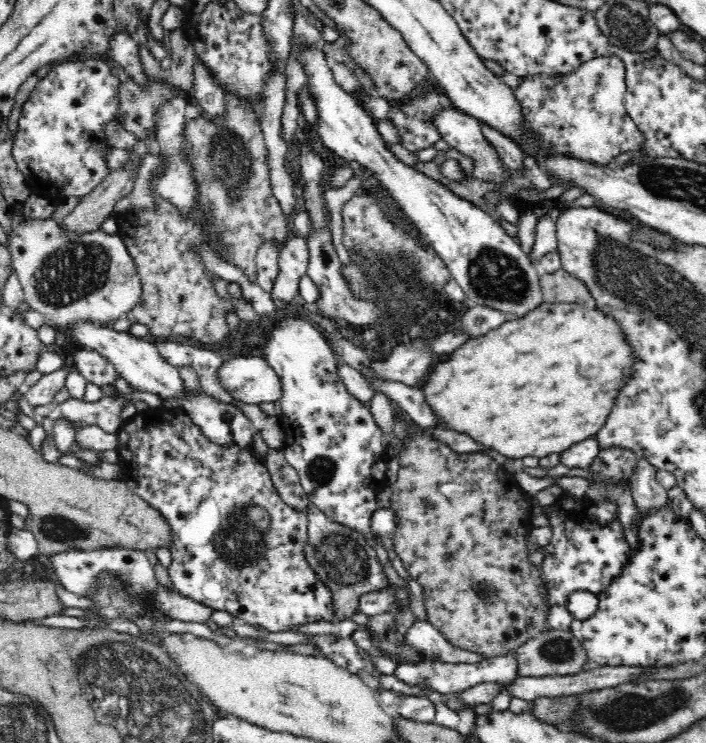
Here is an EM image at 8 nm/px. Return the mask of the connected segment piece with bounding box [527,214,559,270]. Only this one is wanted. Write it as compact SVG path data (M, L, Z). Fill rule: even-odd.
M544 215L538 219L536 225L535 240L527 257L534 268L542 270L543 258L551 252L559 250L559 240L556 236L556 225L550 215Z

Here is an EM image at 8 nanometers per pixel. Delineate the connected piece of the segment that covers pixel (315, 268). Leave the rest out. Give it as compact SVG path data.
M301 145L301 179L304 198L304 210L308 213L308 219L310 219L310 230L306 232L306 245L308 245L308 266L305 272L312 281L318 291L318 298L315 302L318 307L318 312L322 314L319 316L319 321L323 321L324 318L333 320L334 318L344 318L348 323L360 328L369 326L369 321L372 320L372 316L376 316L376 308L368 306L368 304L362 304L356 302L356 299L352 298L352 294L349 294L348 285L344 282L344 277L340 274L340 258L336 253L336 248L332 243L332 229L330 228L330 208L328 202L326 202L326 188L324 188L324 180L327 178L327 168L324 166L324 161L320 160L320 156L315 152L308 151L308 148L304 148Z

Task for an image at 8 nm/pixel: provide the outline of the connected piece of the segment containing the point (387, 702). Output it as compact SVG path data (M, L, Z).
M385 690L377 696L378 707L386 715L394 718L404 716L420 722L433 723L437 707L427 697L406 695L393 690Z

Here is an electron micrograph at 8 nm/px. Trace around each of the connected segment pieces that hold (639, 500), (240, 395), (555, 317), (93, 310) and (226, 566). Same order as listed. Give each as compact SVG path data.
M640 459L639 471L631 480L631 495L638 510L646 515L668 509L668 489L665 489L657 480L657 469L645 459Z
M253 356L252 358L233 358L225 362L224 368L220 370L222 384L236 399L247 403L258 405L270 403L277 405L284 398L284 385L280 376L274 368L268 365L264 358Z
M542 302L536 308L532 308L530 312L526 312L524 316L506 321L500 328L476 337L471 343L464 344L464 347L460 347L460 352L454 352L450 356L444 357L441 363L434 368L431 376L424 381L423 391L425 400L440 416L444 416L444 420L448 422L448 428L468 432L478 442L495 448L510 459L522 459L523 456L530 455L538 456L541 459L552 452L562 452L578 442L596 439L602 427L610 419L616 404L619 403L620 390L624 386L628 386L628 382L634 378L634 372L636 372L634 364L636 364L634 348L622 328L622 324L614 316L610 316L608 312L602 312L598 308L590 308L586 304L576 302Z
M23 203L10 206L14 218L8 245L11 246L12 264L17 271L24 293L24 301L30 308L40 312L49 322L60 327L70 325L72 320L81 318L96 324L107 324L112 320L125 317L136 305L140 304L143 284L139 275L138 264L127 247L123 236L111 235L100 229L79 235L60 235L58 223L45 219L23 221Z
M158 408L156 410L148 409L147 412L135 413L132 418L127 419L121 425L119 431L119 446L116 448L119 461L119 480L122 480L126 487L136 493L136 496L146 501L148 505L156 509L170 530L170 550L171 562L168 564L169 572L173 585L180 594L202 602L214 611L227 611L228 613L240 617L251 625L261 625L266 627L269 632L286 631L293 625L299 626L308 622L320 622L320 620L329 620L329 596L328 591L320 586L316 580L316 573L308 566L304 559L304 542L306 540L307 530L307 512L305 510L296 510L296 506L290 506L282 500L278 489L272 480L270 472L264 464L264 460L252 448L240 446L234 442L220 444L219 441L211 440L206 432L203 432L203 425L196 424L195 420L183 409Z

